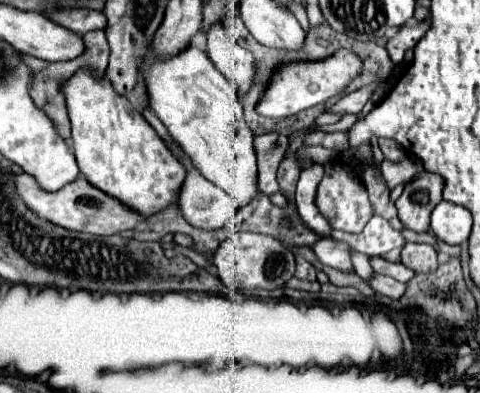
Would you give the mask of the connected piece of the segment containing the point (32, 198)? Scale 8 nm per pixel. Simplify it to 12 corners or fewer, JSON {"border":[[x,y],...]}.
{"border":[[84,177],[16,191],[34,213],[72,231],[114,235],[146,219]]}

